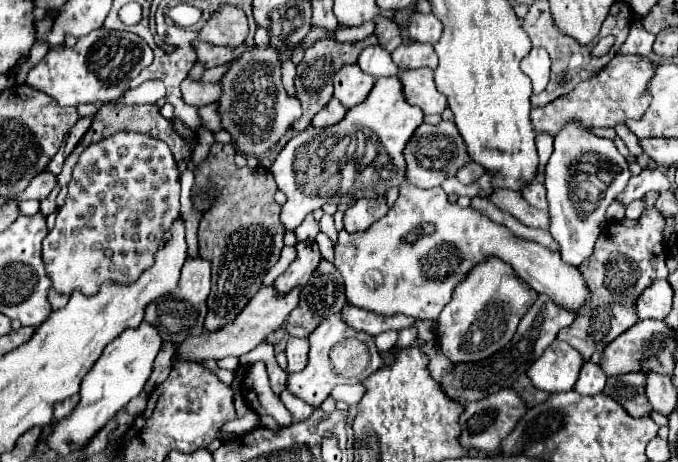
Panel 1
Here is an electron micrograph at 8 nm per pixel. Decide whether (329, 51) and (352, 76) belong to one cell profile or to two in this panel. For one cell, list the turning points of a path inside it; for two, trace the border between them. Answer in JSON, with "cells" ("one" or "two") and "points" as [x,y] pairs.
{"cells":"two","points":[[334,97],[333,78],[335,77],[335,74],[339,70],[341,70],[343,66],[357,63]]}

